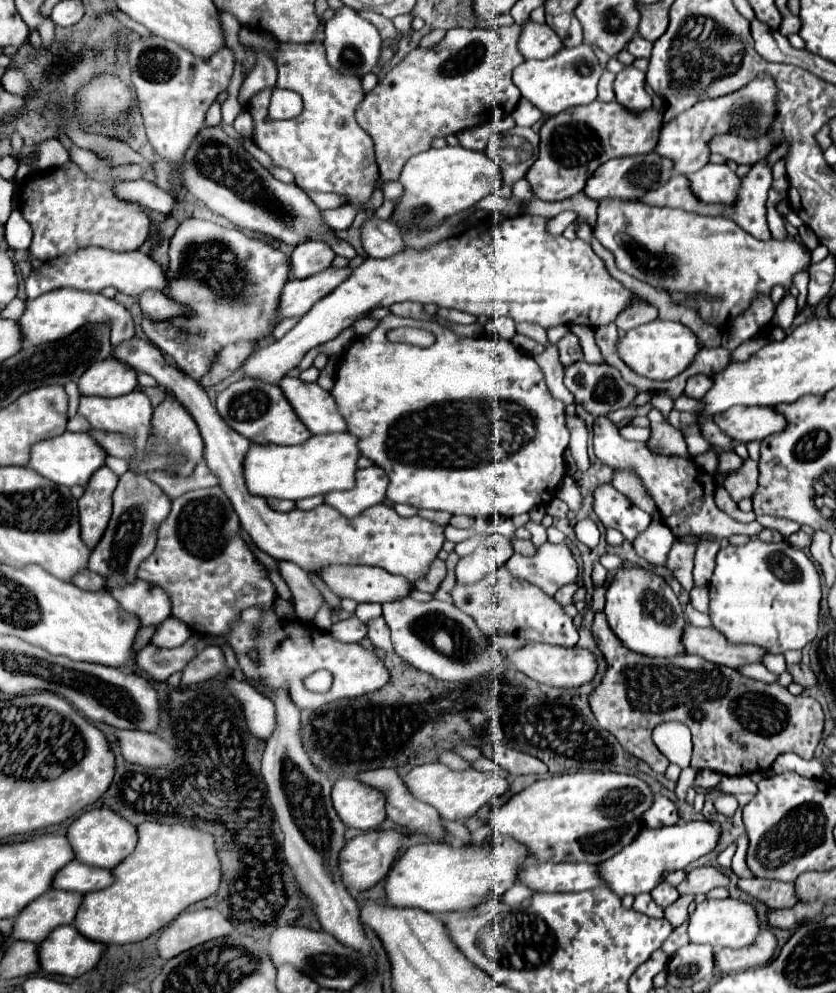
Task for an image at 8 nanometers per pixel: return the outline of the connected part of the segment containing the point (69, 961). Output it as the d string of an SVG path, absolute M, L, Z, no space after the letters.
M63 925L53 929L37 949L39 965L45 973L79 977L97 965L105 945L85 939L73 925Z

